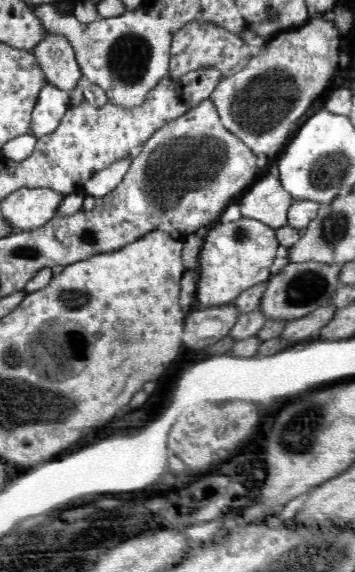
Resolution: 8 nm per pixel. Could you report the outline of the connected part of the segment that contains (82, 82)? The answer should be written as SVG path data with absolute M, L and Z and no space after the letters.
M47 32L32 52L38 59L47 84L70 92L70 106L83 102L83 90L90 82L81 73L73 46L68 39Z

